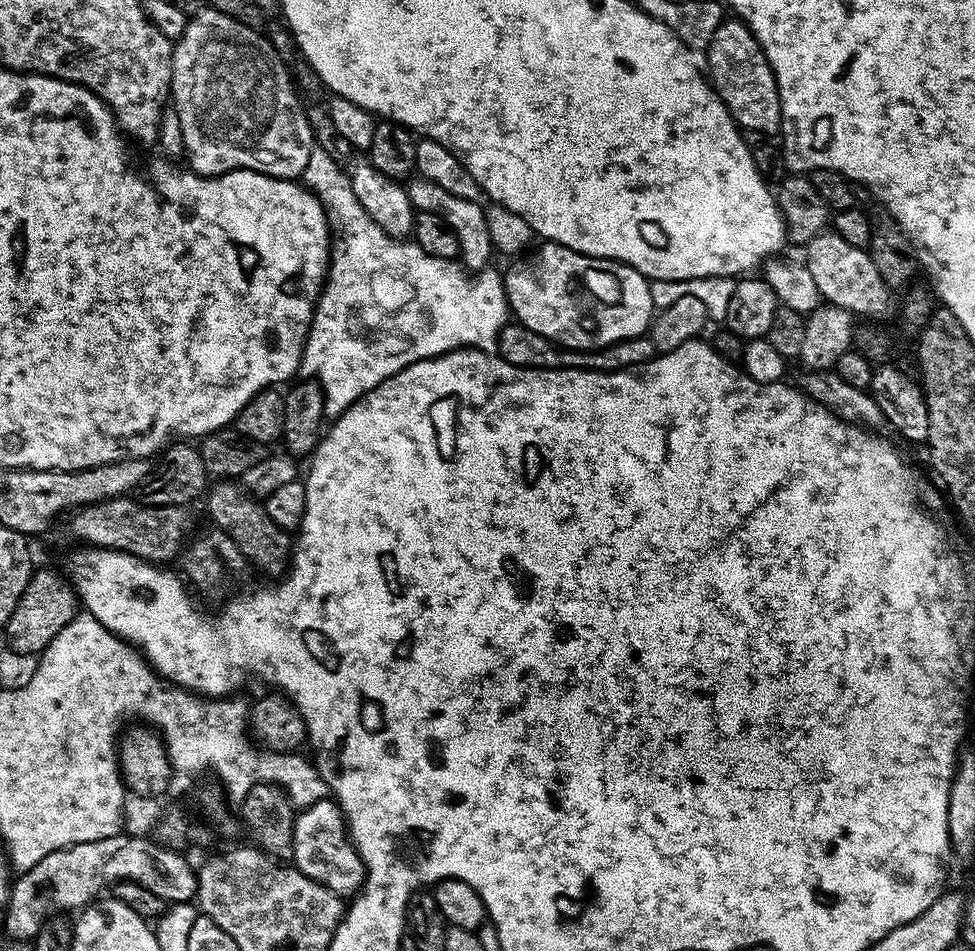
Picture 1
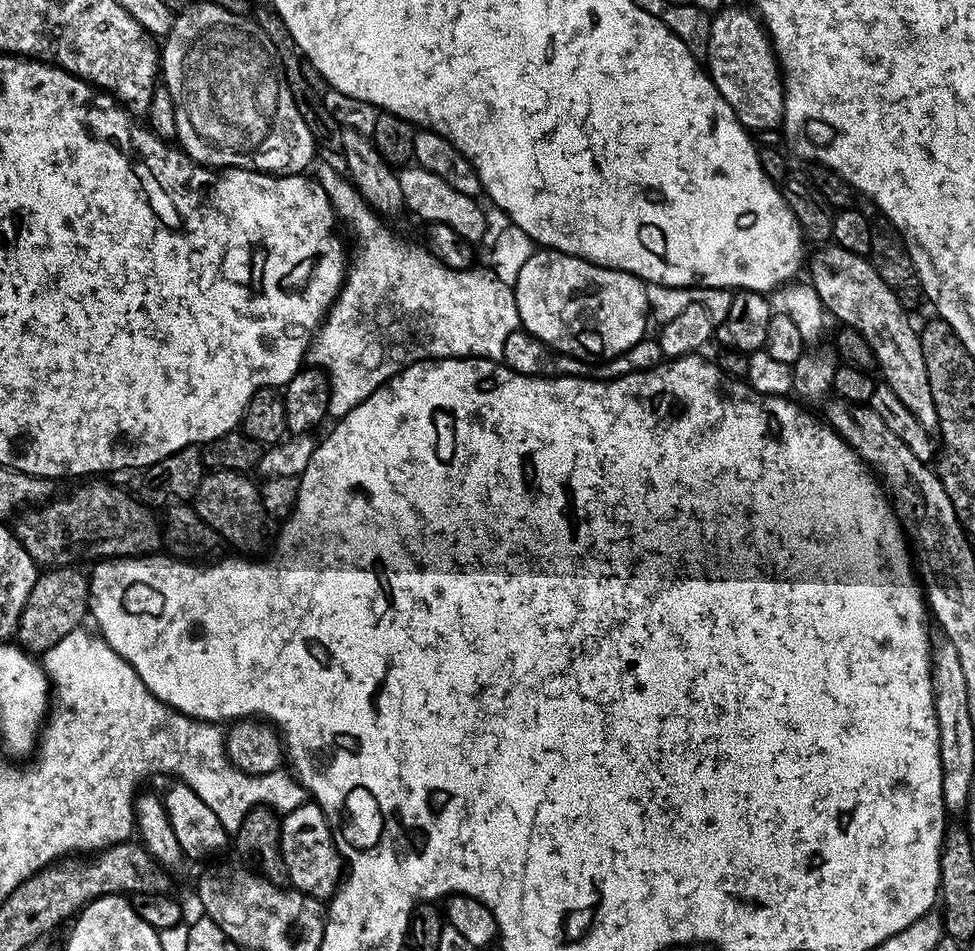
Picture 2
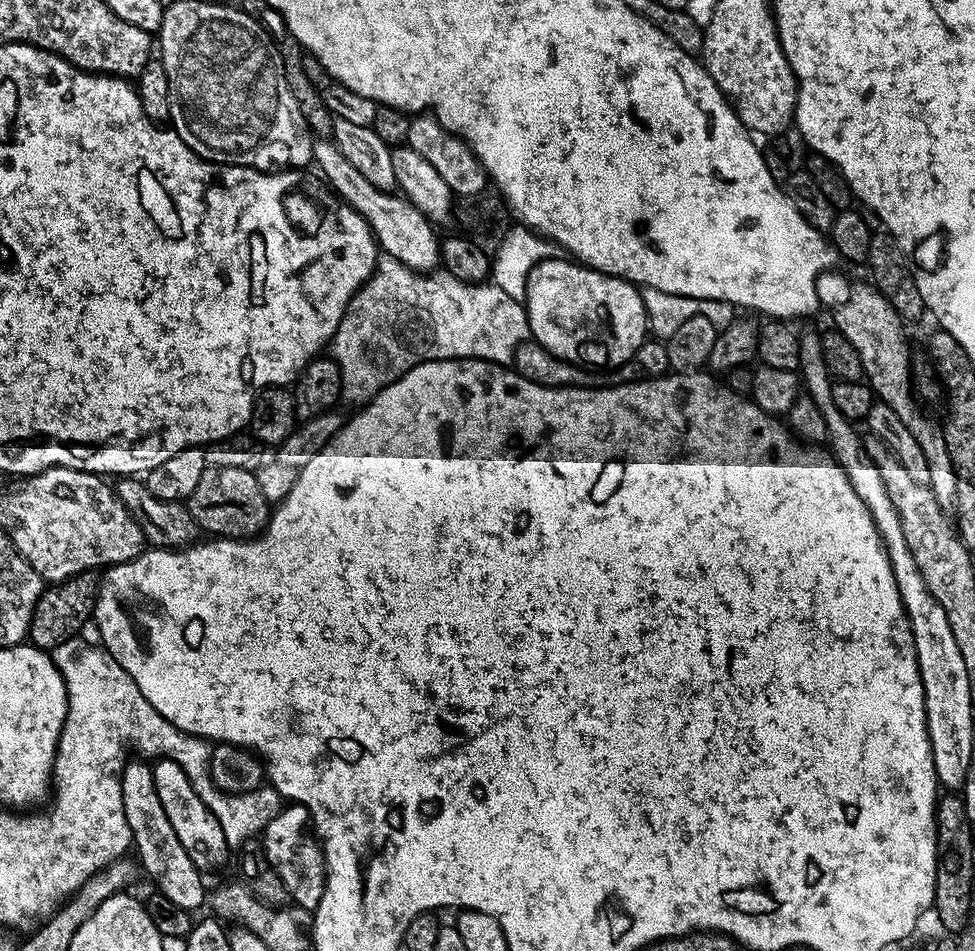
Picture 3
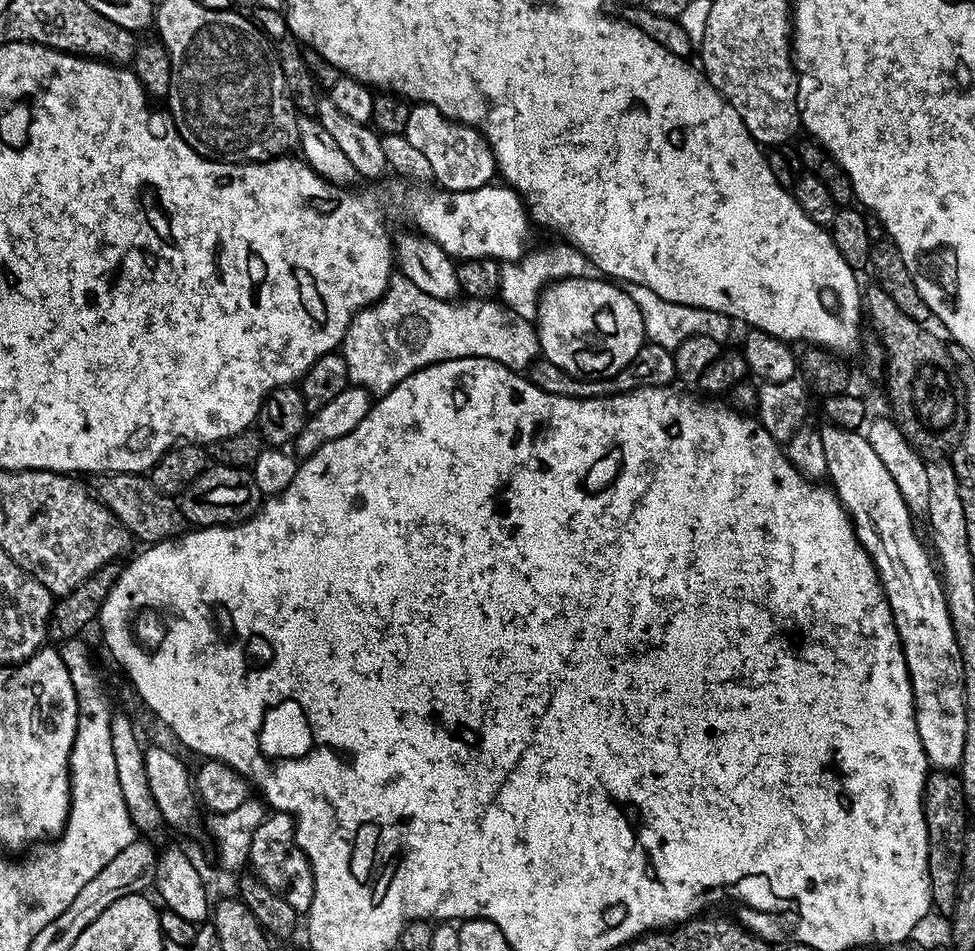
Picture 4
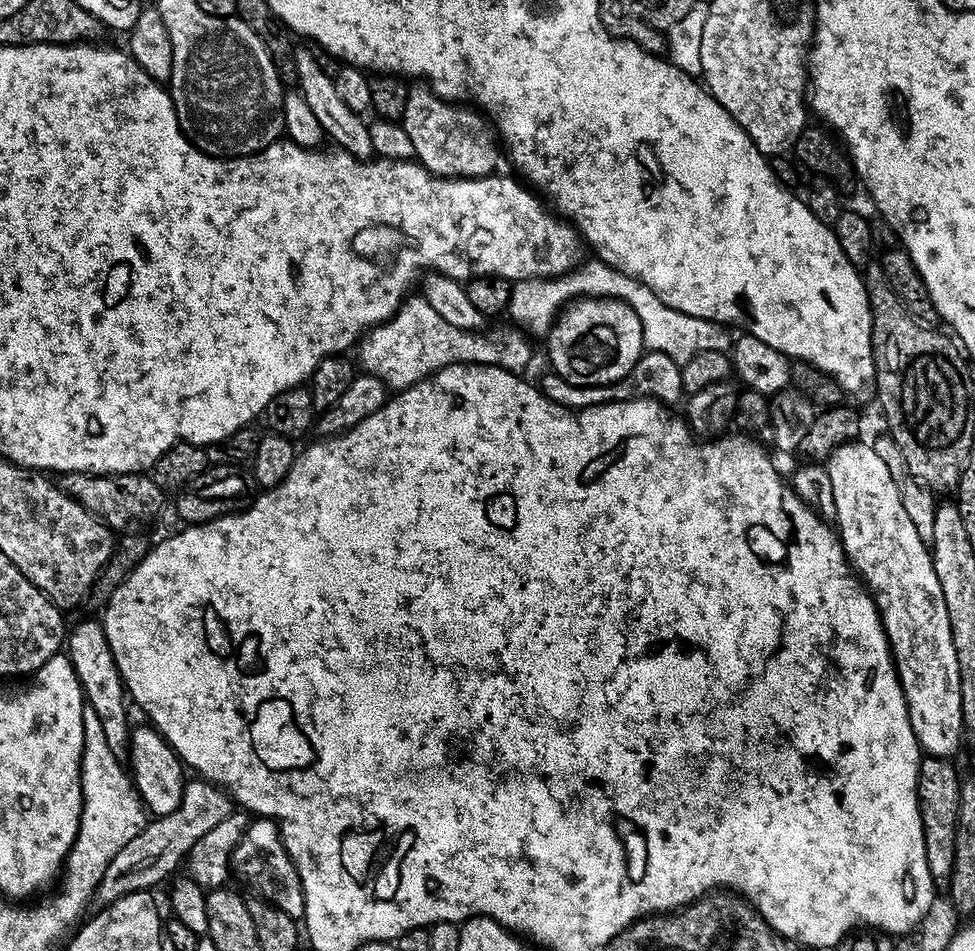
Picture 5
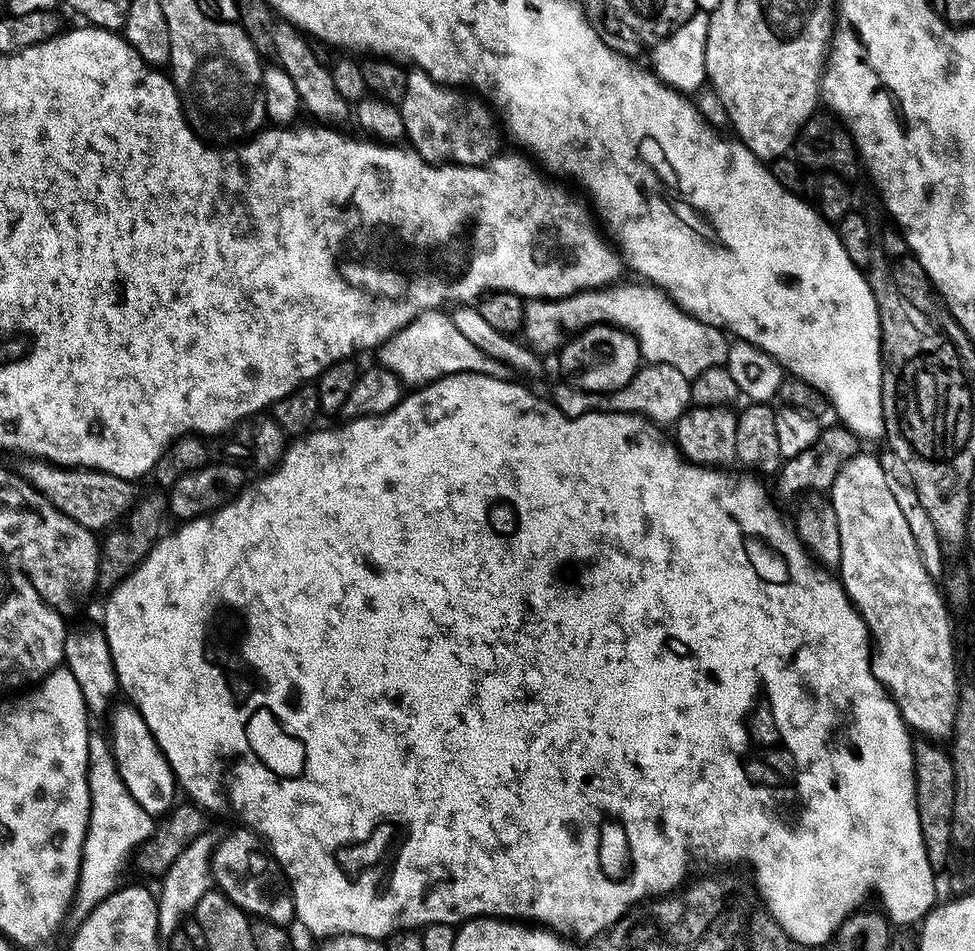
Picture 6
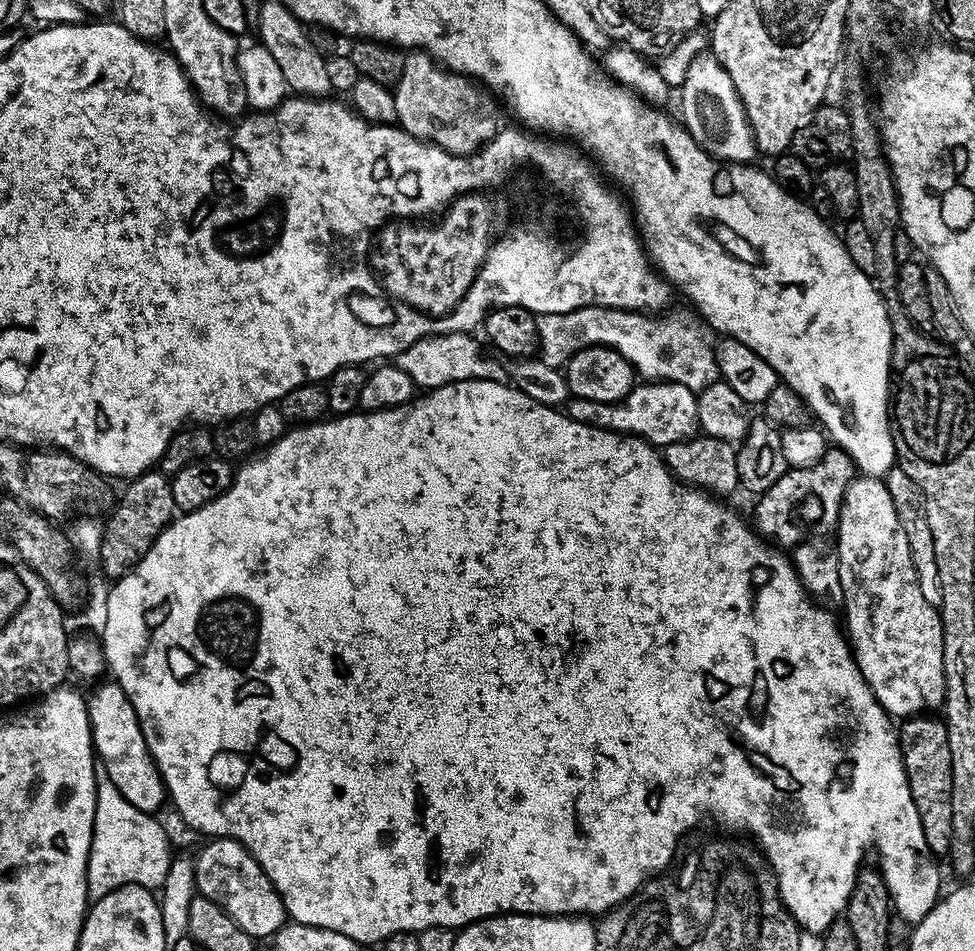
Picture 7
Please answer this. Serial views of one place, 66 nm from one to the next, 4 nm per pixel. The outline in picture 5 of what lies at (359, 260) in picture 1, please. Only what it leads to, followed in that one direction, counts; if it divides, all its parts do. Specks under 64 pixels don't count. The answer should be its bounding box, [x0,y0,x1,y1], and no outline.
[358,294,532,390]

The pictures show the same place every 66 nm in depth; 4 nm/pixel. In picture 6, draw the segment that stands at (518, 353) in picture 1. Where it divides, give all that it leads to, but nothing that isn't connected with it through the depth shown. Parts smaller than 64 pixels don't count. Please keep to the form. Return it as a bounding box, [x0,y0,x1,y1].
[550,363,692,426]

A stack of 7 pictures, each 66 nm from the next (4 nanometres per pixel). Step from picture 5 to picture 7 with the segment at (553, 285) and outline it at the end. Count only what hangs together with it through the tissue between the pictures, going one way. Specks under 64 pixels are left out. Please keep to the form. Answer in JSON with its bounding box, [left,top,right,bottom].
[536,308,721,393]

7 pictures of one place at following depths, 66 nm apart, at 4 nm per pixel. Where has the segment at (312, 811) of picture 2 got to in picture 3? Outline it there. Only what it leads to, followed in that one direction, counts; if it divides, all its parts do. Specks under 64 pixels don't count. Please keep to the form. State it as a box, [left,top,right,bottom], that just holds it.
[263,803,324,910]

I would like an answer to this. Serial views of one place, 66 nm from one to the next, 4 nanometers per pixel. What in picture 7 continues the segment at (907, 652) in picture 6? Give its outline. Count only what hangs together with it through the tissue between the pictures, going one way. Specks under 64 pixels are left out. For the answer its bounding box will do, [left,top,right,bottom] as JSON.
[834,474,944,718]

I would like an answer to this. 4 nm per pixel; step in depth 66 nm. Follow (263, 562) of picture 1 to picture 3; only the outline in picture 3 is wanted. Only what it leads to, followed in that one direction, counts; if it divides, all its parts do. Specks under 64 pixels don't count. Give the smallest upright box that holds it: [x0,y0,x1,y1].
[186,467,272,539]

